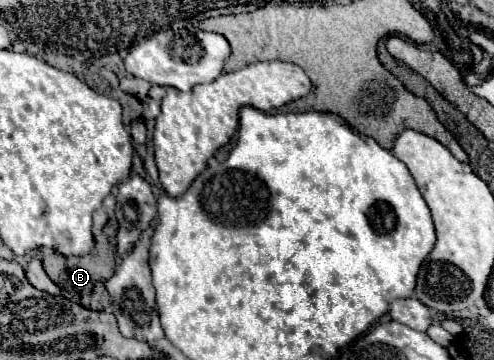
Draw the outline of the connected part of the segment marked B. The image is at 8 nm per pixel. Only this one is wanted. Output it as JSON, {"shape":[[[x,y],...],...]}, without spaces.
{"shape":[[[113,238],[111,240],[97,240],[95,248],[87,256],[61,256],[57,250],[45,248],[41,252],[41,260],[43,260],[47,276],[61,288],[65,298],[75,300],[89,310],[107,310],[111,306],[105,282],[113,276],[115,266],[117,266]]]}

